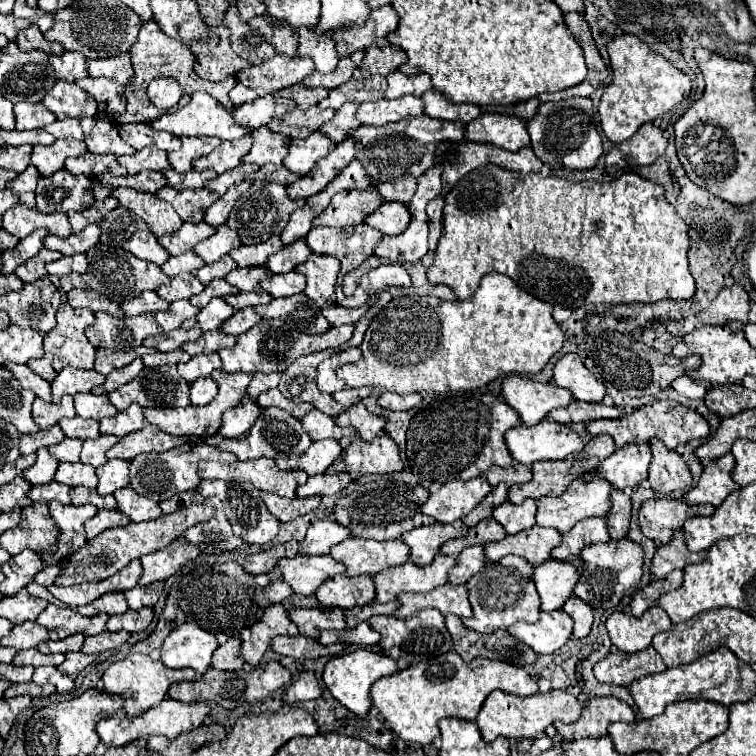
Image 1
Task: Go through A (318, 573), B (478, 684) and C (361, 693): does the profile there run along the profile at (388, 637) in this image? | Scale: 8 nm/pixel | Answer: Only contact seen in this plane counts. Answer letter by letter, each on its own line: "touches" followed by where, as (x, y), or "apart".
A: apart
B: touches (429, 658)
C: touches (386, 655)

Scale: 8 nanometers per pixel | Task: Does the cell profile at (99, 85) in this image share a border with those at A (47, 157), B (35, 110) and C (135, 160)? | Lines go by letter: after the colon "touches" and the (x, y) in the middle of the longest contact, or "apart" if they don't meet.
A: apart
B: apart
C: apart

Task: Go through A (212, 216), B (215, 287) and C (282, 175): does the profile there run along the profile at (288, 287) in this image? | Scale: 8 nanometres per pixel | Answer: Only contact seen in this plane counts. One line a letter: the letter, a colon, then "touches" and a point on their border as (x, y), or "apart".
A: apart
B: apart
C: apart

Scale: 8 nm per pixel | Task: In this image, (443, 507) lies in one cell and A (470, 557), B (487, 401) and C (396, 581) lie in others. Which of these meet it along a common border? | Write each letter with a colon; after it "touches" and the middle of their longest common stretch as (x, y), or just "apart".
A: apart
B: touches (460, 479)
C: apart

